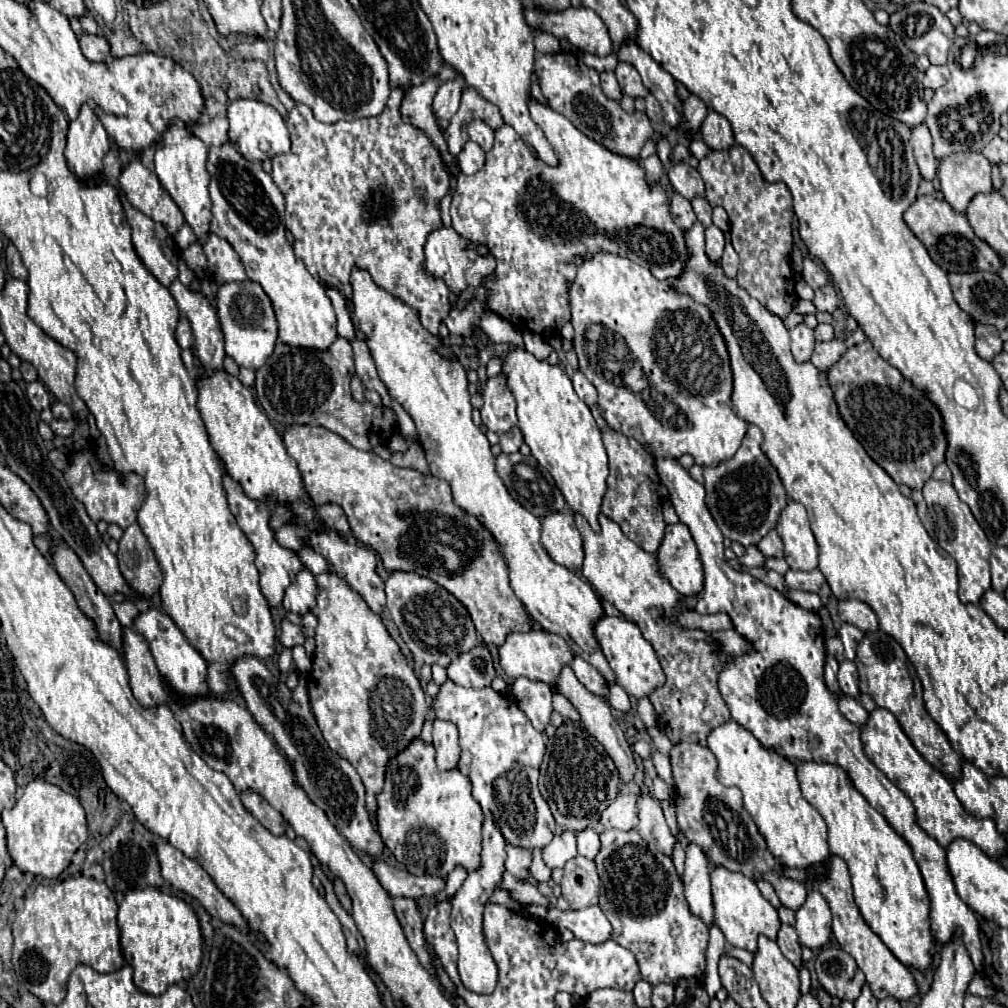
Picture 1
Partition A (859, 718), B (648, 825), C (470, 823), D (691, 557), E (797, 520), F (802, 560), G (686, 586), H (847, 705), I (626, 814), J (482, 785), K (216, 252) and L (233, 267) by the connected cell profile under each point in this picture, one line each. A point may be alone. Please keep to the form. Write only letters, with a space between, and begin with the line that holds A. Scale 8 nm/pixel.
A H
B
C
D G
E F
I
J
K L

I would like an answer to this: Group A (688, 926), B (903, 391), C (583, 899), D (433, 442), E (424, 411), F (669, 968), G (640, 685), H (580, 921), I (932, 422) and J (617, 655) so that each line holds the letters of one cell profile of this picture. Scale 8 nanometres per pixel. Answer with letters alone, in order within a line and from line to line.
A F
B I
C
D E
G J
H

